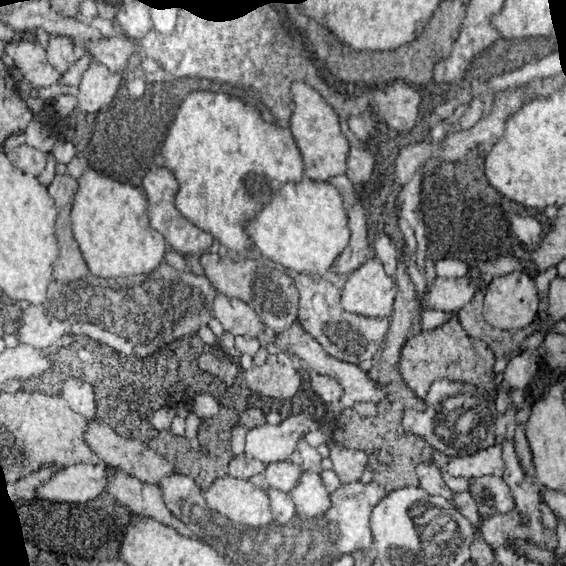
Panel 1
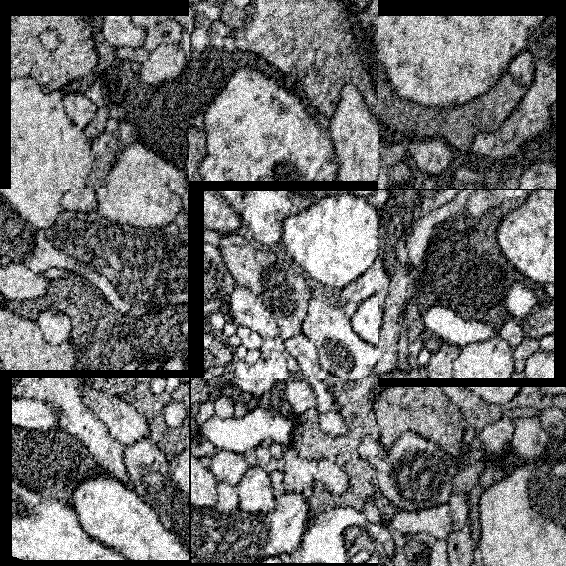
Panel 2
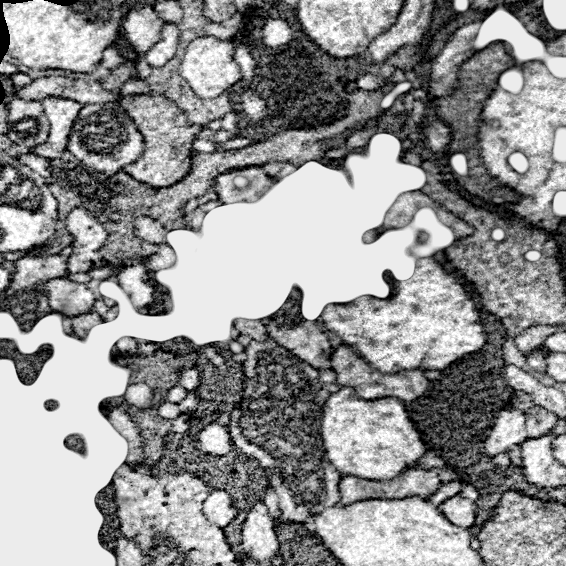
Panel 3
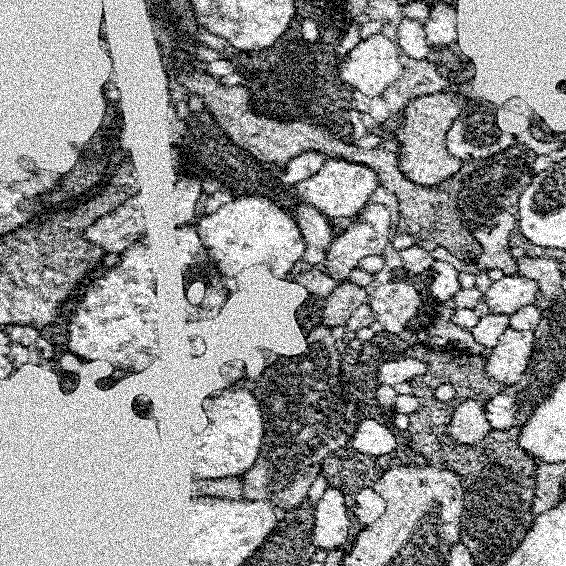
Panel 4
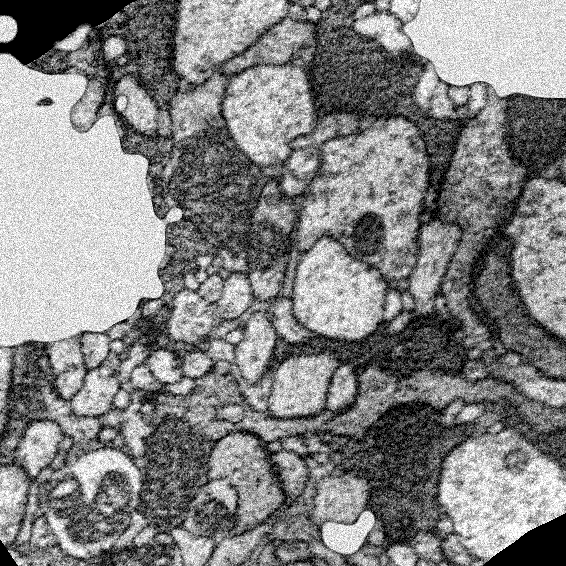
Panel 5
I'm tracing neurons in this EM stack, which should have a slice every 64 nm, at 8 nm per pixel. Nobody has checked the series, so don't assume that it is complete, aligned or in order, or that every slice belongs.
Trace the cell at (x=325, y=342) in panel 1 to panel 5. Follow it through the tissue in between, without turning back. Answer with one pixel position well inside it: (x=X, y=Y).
(x=251, y=357)

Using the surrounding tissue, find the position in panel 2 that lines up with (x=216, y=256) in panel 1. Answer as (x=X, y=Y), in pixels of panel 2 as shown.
(x=240, y=241)

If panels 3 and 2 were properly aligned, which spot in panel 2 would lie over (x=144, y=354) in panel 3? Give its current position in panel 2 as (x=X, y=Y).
(x=206, y=413)

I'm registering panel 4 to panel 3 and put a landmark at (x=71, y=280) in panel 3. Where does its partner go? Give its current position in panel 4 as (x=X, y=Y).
(x=506, y=279)

